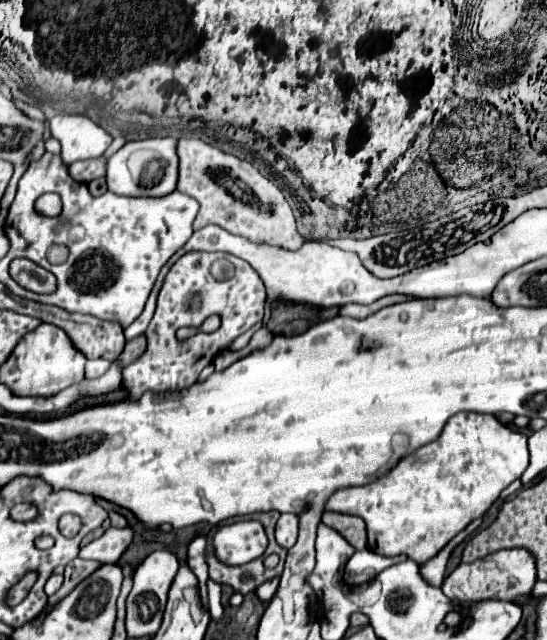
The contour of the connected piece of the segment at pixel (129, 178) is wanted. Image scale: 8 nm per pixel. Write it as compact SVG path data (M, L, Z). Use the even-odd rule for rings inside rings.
M156 137L156 139L144 139L144 141L130 141L120 151L108 157L106 161L106 183L112 193L118 195L132 195L132 197L162 197L164 193L170 193L176 189L178 181L178 157L176 157L176 141L172 137ZM150 161L162 161L164 163L164 175L154 185L140 185L140 179L144 175L144 167ZM134 169L140 169L140 173L134 173Z

